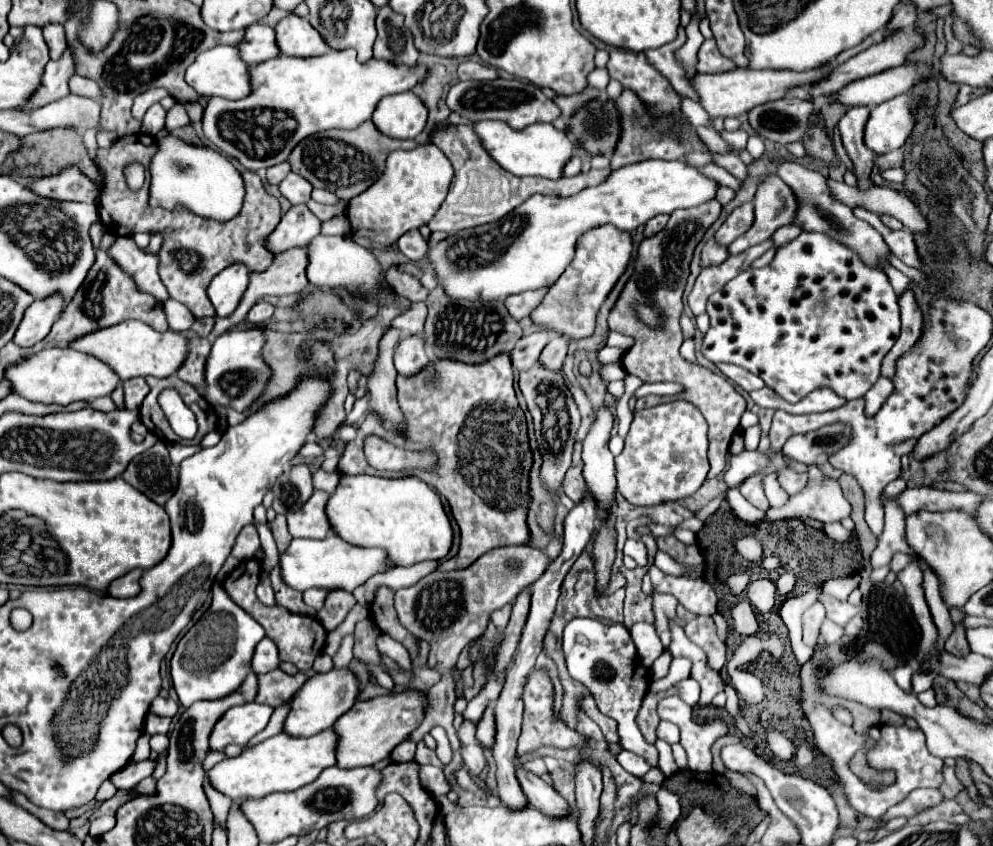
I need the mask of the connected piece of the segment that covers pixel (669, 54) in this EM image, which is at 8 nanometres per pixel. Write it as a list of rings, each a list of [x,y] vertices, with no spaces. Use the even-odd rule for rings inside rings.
[[[680,26],[676,40],[672,40],[672,42],[660,46],[658,50],[646,50],[644,54],[646,54],[648,62],[650,62],[660,74],[664,74],[664,76],[670,80],[670,84],[674,86],[674,90],[676,90],[678,94],[690,96],[690,98],[698,100],[698,98],[694,96],[694,92],[690,92],[690,82],[688,82],[688,78],[682,76],[682,68],[678,68],[678,64],[674,64],[674,50],[680,48],[684,42],[686,42],[686,32],[684,32],[684,26]]]

